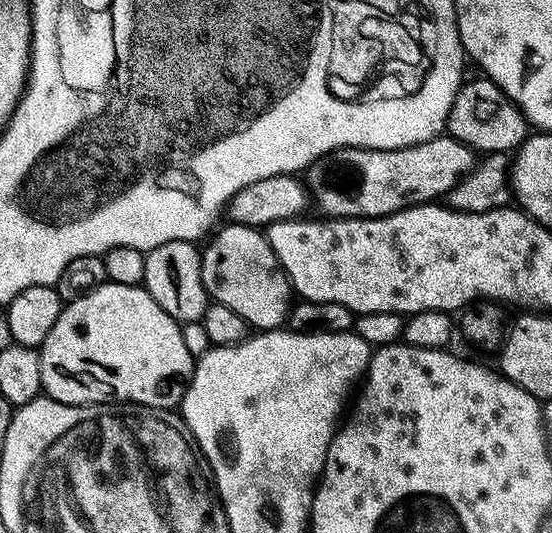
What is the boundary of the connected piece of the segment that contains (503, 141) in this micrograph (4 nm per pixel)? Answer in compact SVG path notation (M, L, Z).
M476 76L473 82L468 80L461 85L454 96L446 130L453 138L484 156L515 152L530 133L524 113L505 96L498 84L483 76Z

